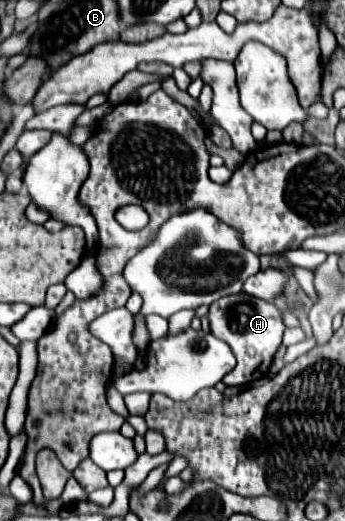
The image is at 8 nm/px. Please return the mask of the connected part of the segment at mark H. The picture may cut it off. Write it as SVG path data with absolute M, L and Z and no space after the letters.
M246 292L232 294L228 298L220 298L210 306L208 320L210 320L212 334L216 338L224 340L236 356L236 368L222 378L222 382L226 386L240 388L240 386L246 386L268 374L274 354L276 354L278 346L282 344L282 334L286 328L282 322L282 314L284 314L284 310L278 308L274 302L254 298Z

